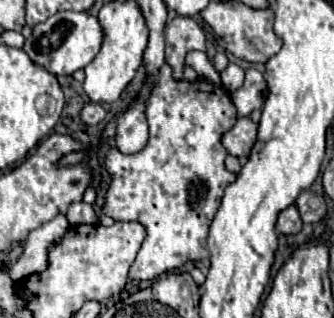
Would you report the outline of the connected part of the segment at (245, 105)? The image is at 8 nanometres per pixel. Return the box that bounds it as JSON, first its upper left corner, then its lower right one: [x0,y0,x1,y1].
[232,67,266,117]

